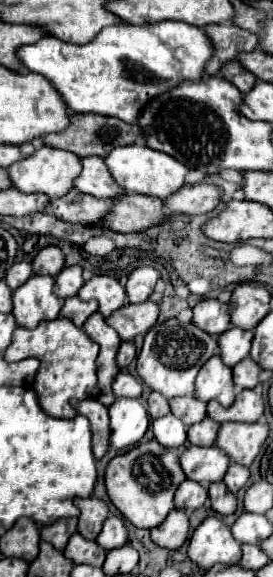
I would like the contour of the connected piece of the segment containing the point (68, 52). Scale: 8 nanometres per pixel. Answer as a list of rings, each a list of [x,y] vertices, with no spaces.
[[[182,21],[152,25],[116,23],[104,27],[84,45],[44,35],[40,41],[20,47],[16,57],[24,69],[44,75],[72,113],[110,115],[126,123],[136,123],[146,101],[172,89],[182,79],[200,79],[206,61],[212,57],[212,47],[200,27]]]

